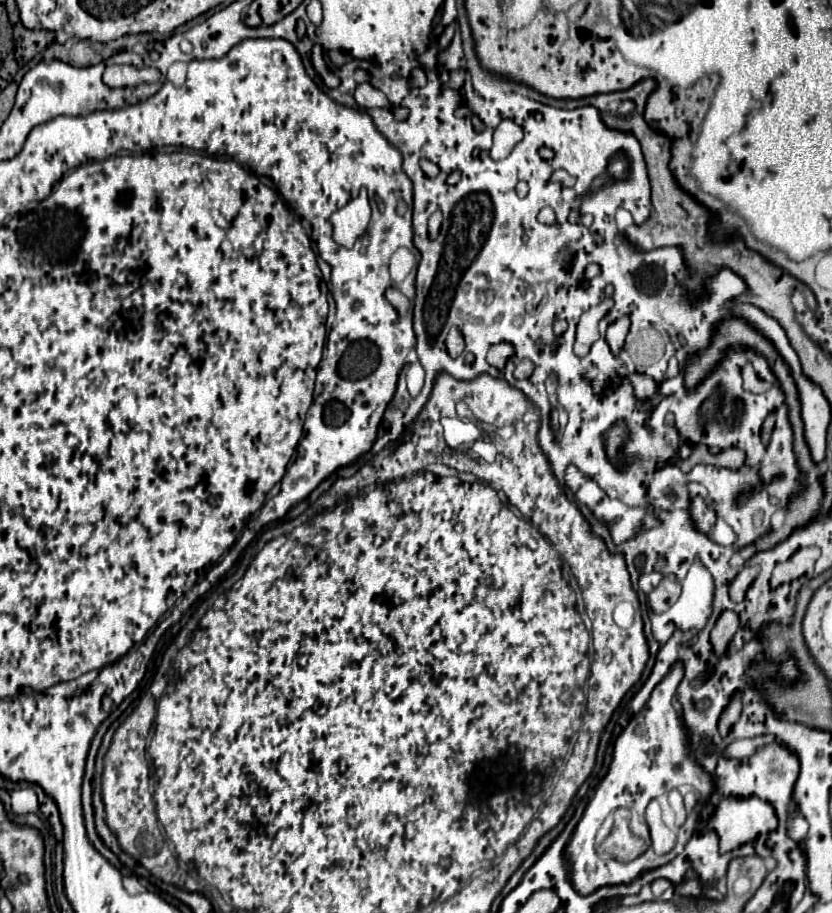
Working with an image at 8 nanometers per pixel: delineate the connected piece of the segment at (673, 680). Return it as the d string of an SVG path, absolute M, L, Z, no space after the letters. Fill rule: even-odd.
M675 663L671 673L653 689L649 701L639 711L639 715L635 715L629 721L629 725L623 729L623 733L615 741L615 751L613 751L613 761L609 765L609 771L601 779L595 797L589 801L581 821L577 823L575 835L571 835L571 843L567 845L567 855L571 855L571 875L573 875L575 889L583 891L583 895L607 883L631 883L635 875L641 875L643 871L663 865L663 857L657 857L653 849L647 849L643 855L639 855L629 863L621 863L617 859L601 859L595 853L595 833L611 811L619 807L629 807L643 815L651 799L657 799L683 785L693 787L697 795L711 795L713 791L711 779L703 775L703 769L697 765L697 761L689 753L687 731L683 727L681 713L675 709L673 697L681 679L683 679L683 667Z

